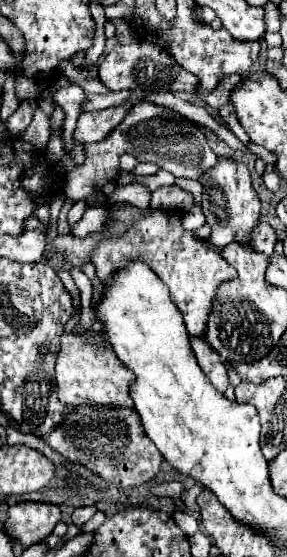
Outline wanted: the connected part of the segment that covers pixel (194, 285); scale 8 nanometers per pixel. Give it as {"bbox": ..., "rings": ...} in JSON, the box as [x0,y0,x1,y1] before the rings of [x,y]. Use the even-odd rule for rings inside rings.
{"bbox":[92,211,236,339],"rings":[[[146,211],[140,221],[126,233],[126,237],[102,241],[92,253],[92,263],[96,265],[98,279],[108,285],[112,275],[126,267],[130,261],[144,261],[170,289],[170,297],[184,315],[186,329],[192,337],[204,339],[204,327],[212,311],[212,301],[220,283],[236,277],[236,271],[224,261],[218,251],[206,249],[202,241],[194,237],[192,231],[184,231],[180,221],[172,221],[172,211]]]}

